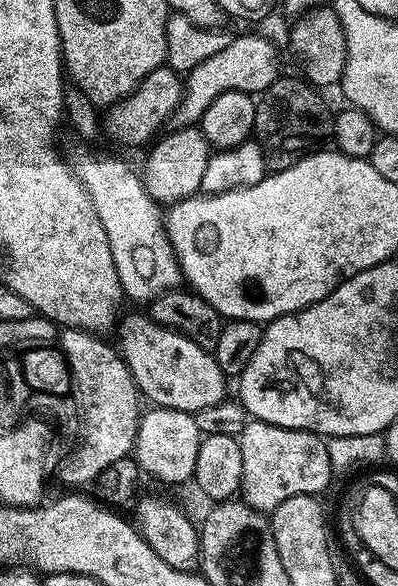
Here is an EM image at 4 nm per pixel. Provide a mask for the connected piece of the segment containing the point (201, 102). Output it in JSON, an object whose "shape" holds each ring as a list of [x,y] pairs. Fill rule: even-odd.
{"shape":[[[235,36],[228,43],[228,47],[224,47],[224,51],[216,51],[216,55],[204,59],[204,63],[185,74],[182,98],[174,108],[173,124],[178,127],[197,126],[204,111],[208,111],[208,103],[212,103],[212,99],[217,99],[219,95],[224,95],[224,91],[261,95],[279,76],[274,45],[268,38]]]}

